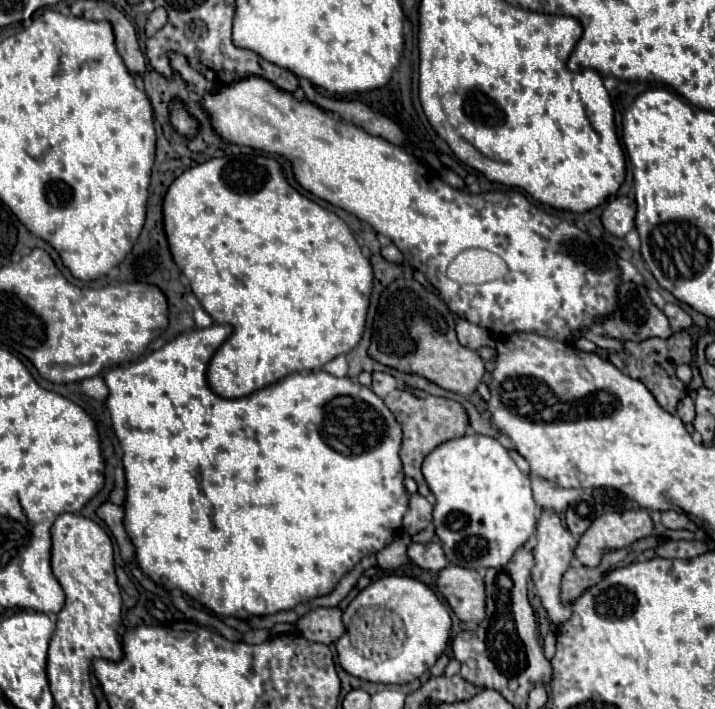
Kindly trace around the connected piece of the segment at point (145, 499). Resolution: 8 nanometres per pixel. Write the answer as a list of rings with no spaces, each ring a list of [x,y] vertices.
[[[212,325],[212,327],[206,327],[206,329],[192,329],[190,333],[182,333],[178,335],[176,339],[172,339],[170,343],[166,343],[162,349],[150,353],[148,357],[140,359],[140,361],[134,361],[130,363],[128,367],[114,367],[110,371],[104,373],[104,383],[108,387],[108,399],[106,399],[106,407],[110,411],[110,417],[112,417],[112,429],[120,441],[120,447],[122,447],[122,465],[124,465],[124,471],[126,471],[126,501],[124,501],[124,527],[126,527],[126,533],[136,549],[136,561],[138,561],[138,567],[142,569],[142,573],[146,573],[154,583],[162,585],[162,587],[168,587],[168,589],[180,589],[182,593],[194,597],[200,605],[208,607],[212,613],[216,613],[218,617],[238,617],[238,619],[250,619],[254,615],[270,615],[270,613],[278,613],[278,611],[288,611],[288,609],[294,609],[298,603],[304,603],[304,601],[310,601],[322,593],[328,593],[332,591],[332,587],[336,585],[336,581],[348,573],[364,555],[368,553],[378,553],[384,545],[392,543],[398,535],[400,535],[400,523],[402,523],[402,517],[408,509],[408,493],[402,485],[404,481],[404,473],[402,473],[402,463],[400,463],[400,457],[398,457],[398,451],[400,451],[400,441],[402,441],[402,431],[400,431],[400,425],[396,423],[394,415],[390,413],[390,409],[382,403],[382,399],[368,387],[352,381],[350,377],[332,377],[328,375],[326,371],[308,371],[308,373],[292,373],[292,375],[286,375],[284,379],[248,395],[248,397],[240,397],[240,399],[222,399],[218,397],[212,389],[208,386],[206,381],[206,365],[210,361],[210,357],[214,355],[214,351],[226,341],[226,337],[232,333],[232,327],[230,325]]]

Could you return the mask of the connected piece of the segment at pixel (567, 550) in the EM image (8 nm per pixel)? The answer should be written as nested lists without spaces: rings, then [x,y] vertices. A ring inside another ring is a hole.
[[[542,509],[538,523],[536,523],[536,547],[534,547],[534,567],[532,567],[532,581],[536,585],[536,593],[542,599],[542,605],[548,611],[550,621],[554,621],[556,625],[560,625],[562,621],[566,621],[572,615],[572,607],[570,605],[562,605],[560,601],[560,577],[564,575],[564,571],[570,565],[570,559],[574,557],[574,549],[576,549],[576,539],[570,535],[570,531],[566,527],[562,527],[560,517],[556,515],[554,509]]]

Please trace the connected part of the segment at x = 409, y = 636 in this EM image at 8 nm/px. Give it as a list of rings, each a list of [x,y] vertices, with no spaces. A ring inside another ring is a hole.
[[[386,575],[386,577],[372,581],[366,589],[362,589],[358,593],[356,599],[350,601],[350,605],[342,613],[342,621],[348,623],[348,619],[352,619],[352,615],[356,615],[356,611],[362,607],[388,607],[390,611],[396,611],[396,615],[400,619],[404,619],[406,637],[402,639],[398,651],[394,651],[394,653],[376,651],[374,657],[368,657],[364,653],[356,651],[356,647],[352,647],[348,633],[342,635],[336,641],[338,659],[340,659],[340,665],[344,667],[344,671],[348,671],[354,677],[360,677],[360,679],[366,679],[372,683],[410,683],[410,681],[418,679],[422,673],[426,673],[426,669],[430,669],[436,663],[436,659],[440,657],[440,653],[446,649],[446,645],[450,641],[452,620],[447,606],[430,587],[426,587],[418,579],[402,577],[402,575]]]

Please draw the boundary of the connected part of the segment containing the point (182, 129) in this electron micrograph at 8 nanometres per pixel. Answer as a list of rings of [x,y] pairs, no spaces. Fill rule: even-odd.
[[[174,103],[172,109],[170,109],[170,113],[172,113],[172,125],[178,129],[178,133],[182,133],[186,137],[192,137],[194,129],[196,129],[196,121],[188,119],[188,115],[182,109],[182,105]]]

